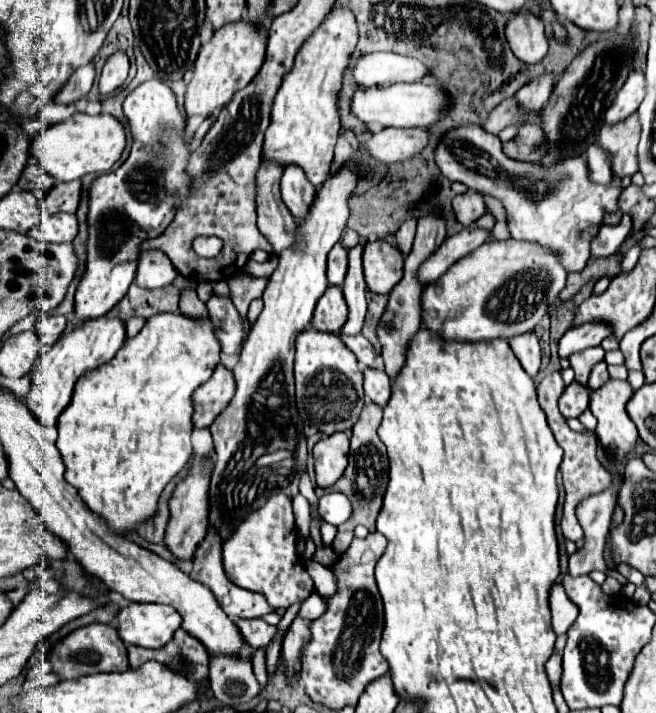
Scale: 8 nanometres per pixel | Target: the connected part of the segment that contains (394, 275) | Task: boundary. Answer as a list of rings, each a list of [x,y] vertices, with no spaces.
[[[386,240],[366,242],[364,246],[364,278],[372,292],[388,294],[402,278],[404,254]]]

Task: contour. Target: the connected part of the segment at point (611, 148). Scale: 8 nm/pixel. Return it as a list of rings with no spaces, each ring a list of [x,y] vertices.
[[[632,114],[620,124],[602,126],[600,132],[600,146],[610,154],[610,168],[618,178],[632,176],[638,170],[636,160],[636,146],[640,138],[640,124],[638,114]]]

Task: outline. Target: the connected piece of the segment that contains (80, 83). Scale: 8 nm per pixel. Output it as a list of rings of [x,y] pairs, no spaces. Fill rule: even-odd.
[[[86,64],[82,68],[78,68],[70,80],[66,82],[64,90],[60,90],[60,94],[54,96],[56,104],[74,104],[76,100],[80,100],[82,96],[86,96],[94,84],[94,64]]]

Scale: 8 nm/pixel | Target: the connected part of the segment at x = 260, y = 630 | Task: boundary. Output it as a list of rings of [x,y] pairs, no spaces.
[[[234,620],[244,636],[244,640],[254,648],[262,648],[266,650],[268,644],[274,640],[274,636],[278,634],[278,628],[276,626],[270,626],[266,624],[264,620]]]

